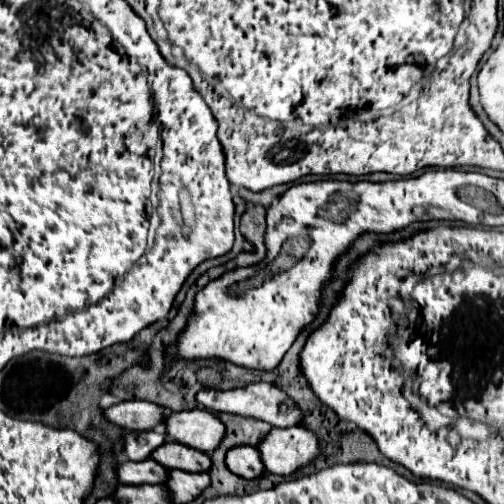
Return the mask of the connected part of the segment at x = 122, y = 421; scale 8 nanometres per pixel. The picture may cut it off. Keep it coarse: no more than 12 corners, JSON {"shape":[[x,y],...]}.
{"shape":[[145,400],[103,408],[119,428],[139,432],[163,424],[167,412]]}

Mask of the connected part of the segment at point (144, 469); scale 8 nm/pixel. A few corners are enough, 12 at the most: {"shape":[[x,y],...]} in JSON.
{"shape":[[153,458],[121,462],[123,484],[163,484],[167,468]]}

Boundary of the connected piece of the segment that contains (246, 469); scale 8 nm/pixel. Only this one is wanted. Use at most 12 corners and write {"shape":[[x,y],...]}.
{"shape":[[231,448],[225,464],[233,474],[259,478],[265,466],[257,448]]}

